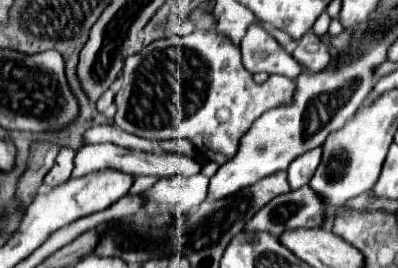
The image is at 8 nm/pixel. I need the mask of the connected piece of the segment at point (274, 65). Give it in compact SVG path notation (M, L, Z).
M255 24L243 36L241 52L243 52L243 66L251 74L267 72L297 80L297 76L305 70L297 60L291 58L291 54L283 50L283 46L271 34L267 34L261 26Z

